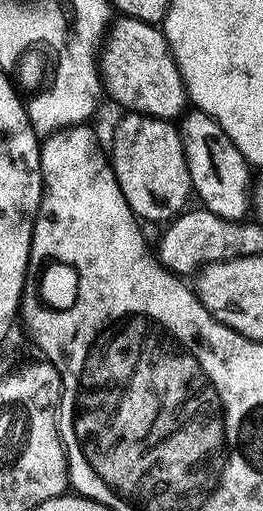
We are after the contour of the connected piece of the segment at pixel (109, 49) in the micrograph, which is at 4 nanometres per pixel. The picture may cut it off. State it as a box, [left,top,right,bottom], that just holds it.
[98,18,189,121]

